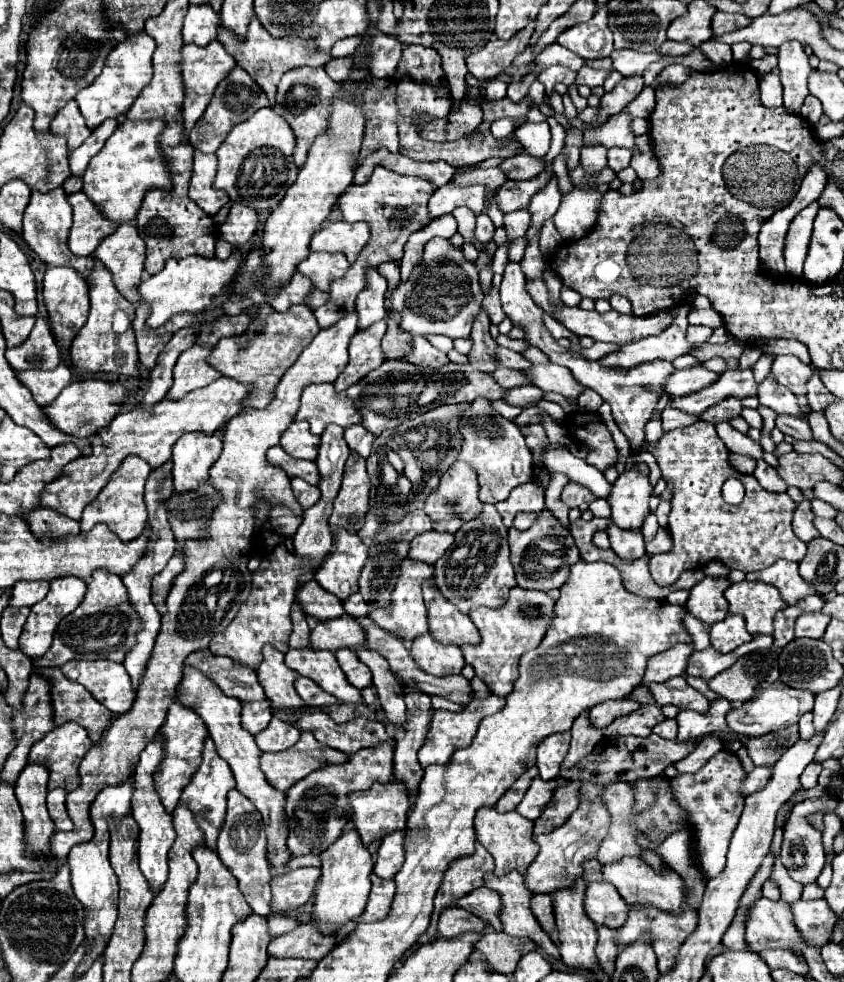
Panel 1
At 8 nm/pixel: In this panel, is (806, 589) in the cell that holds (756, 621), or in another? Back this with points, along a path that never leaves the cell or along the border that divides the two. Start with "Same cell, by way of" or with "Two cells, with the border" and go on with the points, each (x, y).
Two cells, with the border (746, 580), (764, 581), (765, 583), (770, 583), (772, 586), (777, 587), (779, 593), (783, 596), (784, 602), (787, 602), (788, 606)

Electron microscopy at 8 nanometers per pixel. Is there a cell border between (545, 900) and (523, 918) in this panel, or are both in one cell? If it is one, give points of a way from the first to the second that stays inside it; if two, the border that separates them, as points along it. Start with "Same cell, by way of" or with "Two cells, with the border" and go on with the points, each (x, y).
Two cells, with the border (532, 894), (530, 900), (531, 911), (537, 918), (539, 925), (543, 928), (543, 931), (549, 935), (551, 941), (559, 948)

